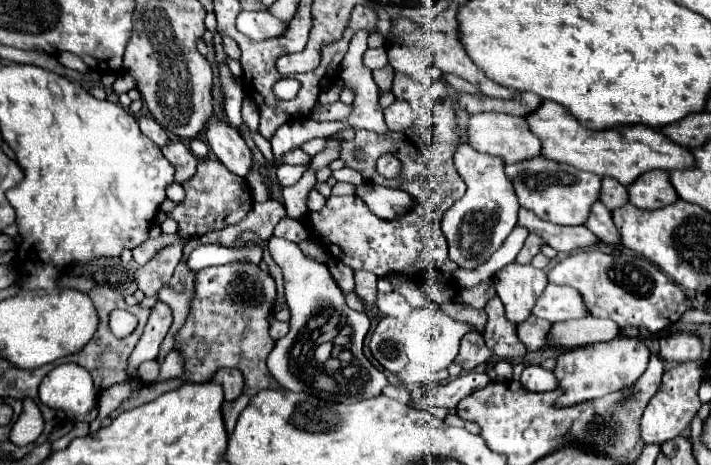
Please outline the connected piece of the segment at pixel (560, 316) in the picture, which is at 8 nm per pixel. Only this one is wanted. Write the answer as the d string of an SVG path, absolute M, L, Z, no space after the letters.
M548 284L532 308L532 316L544 318L548 322L584 318L586 308L582 306L582 296L570 286Z

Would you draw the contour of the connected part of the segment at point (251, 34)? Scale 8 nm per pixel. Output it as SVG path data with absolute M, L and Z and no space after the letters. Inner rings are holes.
M266 10L260 12L240 12L236 18L236 28L250 40L266 40L282 34L286 24L272 18Z

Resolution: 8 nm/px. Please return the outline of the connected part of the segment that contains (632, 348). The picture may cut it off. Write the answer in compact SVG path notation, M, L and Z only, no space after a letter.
M628 336L560 352L556 358L556 368L552 372L558 380L558 388L564 394L556 400L556 406L568 408L580 402L588 402L588 400L630 388L644 374L648 366L648 358L650 358L650 350L646 348L646 344L638 338L628 338Z

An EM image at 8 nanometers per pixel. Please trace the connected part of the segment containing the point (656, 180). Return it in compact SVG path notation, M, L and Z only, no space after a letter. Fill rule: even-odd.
M650 170L648 174L642 174L640 178L636 178L634 184L628 186L630 204L644 210L668 206L670 202L674 202L674 198L678 198L678 194L670 184L668 172L664 170Z

